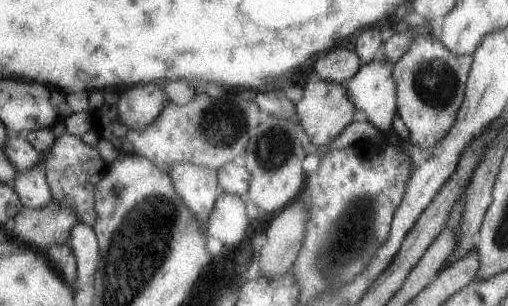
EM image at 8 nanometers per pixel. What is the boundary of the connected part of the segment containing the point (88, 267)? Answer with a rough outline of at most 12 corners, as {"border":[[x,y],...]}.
{"border":[[80,221],[68,245],[78,285],[94,285],[102,257],[96,229]]}

